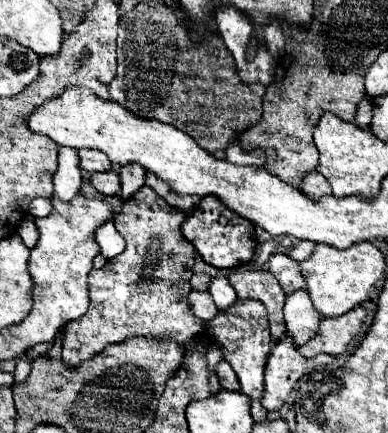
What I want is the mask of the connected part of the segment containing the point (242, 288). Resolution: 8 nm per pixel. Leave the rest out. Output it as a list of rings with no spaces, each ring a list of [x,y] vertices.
[[[235,270],[229,274],[229,282],[237,284],[237,296],[241,300],[253,298],[261,300],[269,312],[271,322],[271,336],[279,340],[285,334],[285,322],[281,316],[281,308],[285,302],[285,292],[279,286],[277,278],[271,272],[251,272],[251,270]]]

